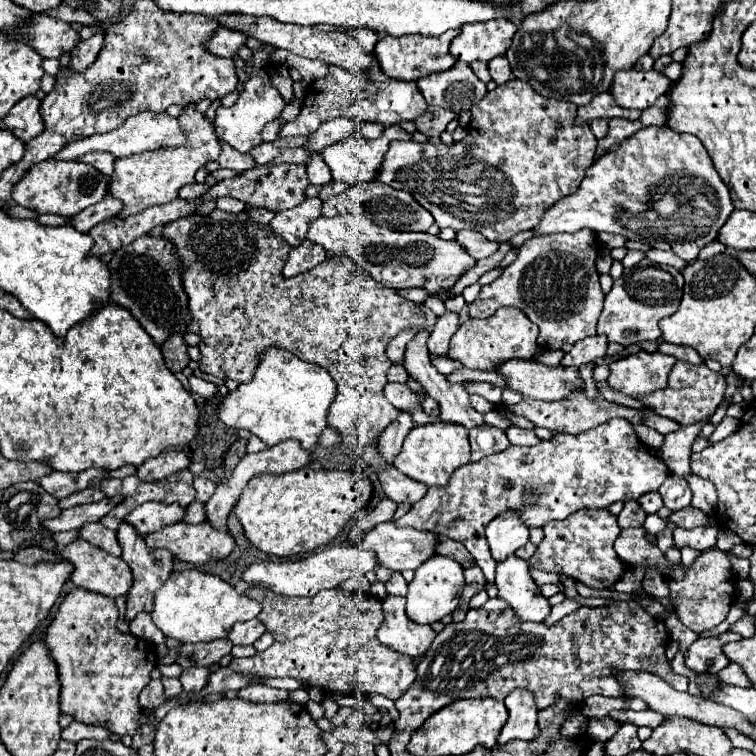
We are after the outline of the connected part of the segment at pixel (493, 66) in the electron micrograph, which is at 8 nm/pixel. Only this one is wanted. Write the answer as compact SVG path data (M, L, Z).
M499 56L499 58L489 60L489 74L491 74L491 78L493 78L497 84L505 84L507 80L513 78L511 68L509 68L509 62L507 62L505 56Z

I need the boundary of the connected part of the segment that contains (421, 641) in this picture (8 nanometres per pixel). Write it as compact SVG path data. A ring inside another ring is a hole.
M403 596L383 598L383 622L377 630L377 638L381 644L417 658L427 652L435 636L437 632L431 626L417 624L407 618Z

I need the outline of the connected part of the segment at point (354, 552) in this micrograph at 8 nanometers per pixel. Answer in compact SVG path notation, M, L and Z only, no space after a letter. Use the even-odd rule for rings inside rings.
M329 546L319 550L307 558L299 560L281 560L281 562L255 562L247 566L241 574L241 580L249 586L263 586L275 594L283 596L315 596L325 588L337 588L341 582L353 576L365 576L369 570L377 566L373 552L355 546Z

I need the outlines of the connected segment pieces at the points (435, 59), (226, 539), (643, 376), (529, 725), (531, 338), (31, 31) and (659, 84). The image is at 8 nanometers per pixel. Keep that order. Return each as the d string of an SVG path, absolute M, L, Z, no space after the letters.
M459 28L443 36L421 36L421 34L383 36L375 46L375 56L379 58L385 76L393 80L419 80L427 74L443 72L455 64L455 58L449 54L449 44L455 36L459 36Z
M177 522L145 536L149 548L165 548L173 556L191 564L205 564L209 560L221 560L235 548L235 540L229 530L213 528L209 522L187 524Z
M637 352L609 364L607 384L611 390L641 398L667 388L667 378L677 360L661 352Z
M515 688L507 700L505 706L509 710L509 720L501 730L499 744L505 744L509 740L533 740L539 734L537 726L537 704L535 696L529 690Z
M503 306L485 320L471 318L463 322L451 338L449 358L459 360L467 368L479 368L479 370L493 370L503 360L511 360L511 358L531 360L537 350L537 342L535 342L537 334L539 332L535 324L531 324L531 320L527 320L527 316L523 316L519 308Z
M39 14L33 20L29 20L29 24L17 38L21 40L23 34L27 36L25 42L31 48L35 48L43 58L57 58L57 60L61 58L61 54L71 56L75 46L81 42L79 32L71 24Z
M655 70L649 72L617 72L615 84L611 86L611 94L615 96L619 106L625 108L639 108L645 110L657 102L663 94L671 90L673 82Z

